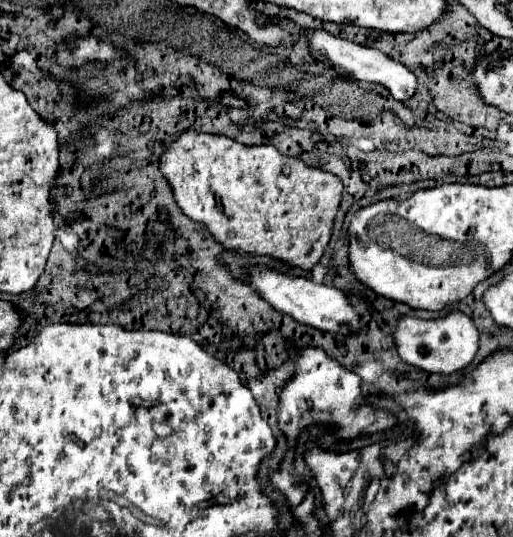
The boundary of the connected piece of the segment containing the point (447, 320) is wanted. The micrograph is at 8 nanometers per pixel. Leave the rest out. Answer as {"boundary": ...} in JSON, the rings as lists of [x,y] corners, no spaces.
{"boundary":[[[451,311],[439,319],[419,319],[419,317],[411,317],[411,315],[401,315],[395,321],[393,341],[395,341],[399,357],[405,363],[415,365],[429,373],[449,375],[461,367],[467,367],[473,361],[477,347],[479,347],[479,343],[477,343],[479,333],[477,333],[473,321],[461,311]]]}

